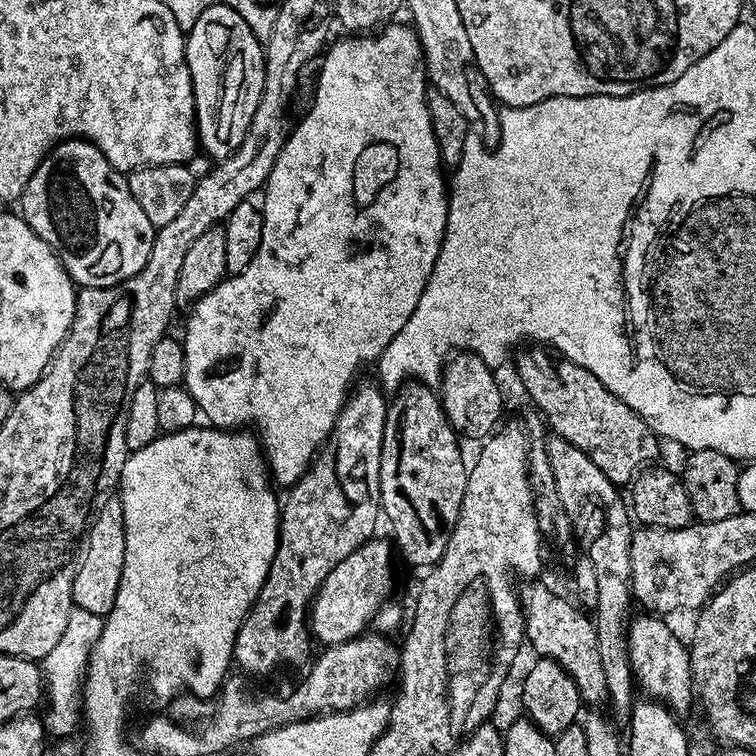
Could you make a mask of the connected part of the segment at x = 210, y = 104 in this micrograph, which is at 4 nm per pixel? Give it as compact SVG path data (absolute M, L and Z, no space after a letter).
M213 2L186 32L186 55L192 75L198 144L202 152L219 162L242 146L254 110L258 110L264 85L264 44L230 6Z

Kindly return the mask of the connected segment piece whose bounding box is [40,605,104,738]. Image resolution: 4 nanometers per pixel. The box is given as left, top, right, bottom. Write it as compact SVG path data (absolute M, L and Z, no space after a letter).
M73 605L62 637L59 638L57 645L50 650L50 654L44 656L41 661L46 704L48 700L48 712L42 720L42 724L54 738L70 736L76 730L78 732L81 727L83 705L80 693L83 687L83 677L87 671L91 648L101 636L103 621L103 617L92 614L90 610L83 610L82 607Z

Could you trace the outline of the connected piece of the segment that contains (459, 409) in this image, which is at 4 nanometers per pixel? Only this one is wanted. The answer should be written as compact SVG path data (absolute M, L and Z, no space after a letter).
M457 351L444 361L440 373L438 395L444 407L446 418L455 430L457 437L465 441L483 442L496 431L504 412L504 396L500 393L500 384L496 381L493 369L473 352Z

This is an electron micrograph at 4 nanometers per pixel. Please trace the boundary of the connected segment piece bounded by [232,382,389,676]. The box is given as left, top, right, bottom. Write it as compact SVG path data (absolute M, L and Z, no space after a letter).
M376 382L357 383L353 387L324 447L317 452L306 474L302 474L302 478L298 478L298 482L287 489L288 497L283 497L276 553L270 562L266 582L262 582L262 590L258 590L258 598L250 606L232 647L235 667L240 667L248 676L268 676L279 664L300 664L313 655L314 640L310 635L309 620L316 591L322 586L322 582L326 582L326 574L330 574L330 570L334 570L334 566L338 566L342 558L354 554L354 550L377 535L376 523L381 523L382 520L380 459L389 405L383 394L385 395L381 385Z

